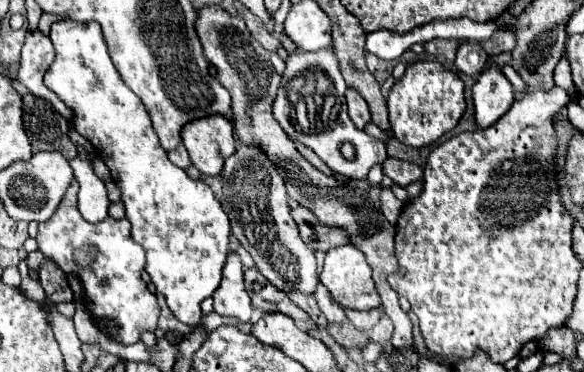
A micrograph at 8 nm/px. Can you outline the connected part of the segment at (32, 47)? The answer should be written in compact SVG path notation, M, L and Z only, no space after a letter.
M40 29L28 31L26 43L22 47L22 61L20 61L20 69L16 71L16 79L24 87L28 87L32 95L50 101L54 109L70 124L72 111L44 85L44 73L52 61L54 61L54 47L50 43L50 37L42 35Z

